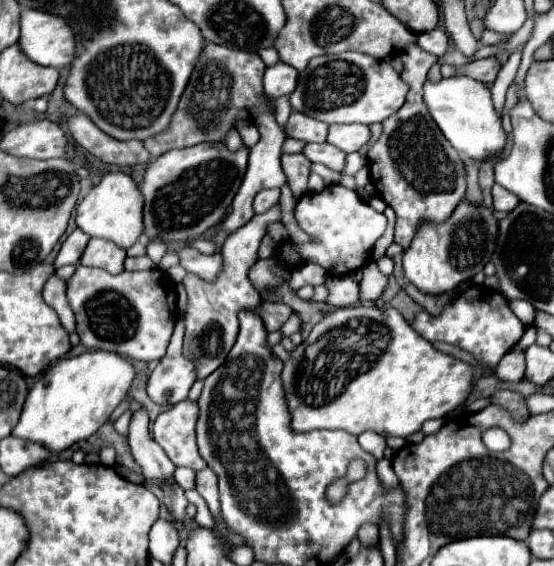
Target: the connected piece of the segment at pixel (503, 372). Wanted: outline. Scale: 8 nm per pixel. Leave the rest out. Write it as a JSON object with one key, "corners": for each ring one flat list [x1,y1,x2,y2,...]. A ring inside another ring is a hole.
{"corners":[[517,346,513,350,509,350,495,368,495,374,505,382,523,380,523,372,525,372,525,352]]}

